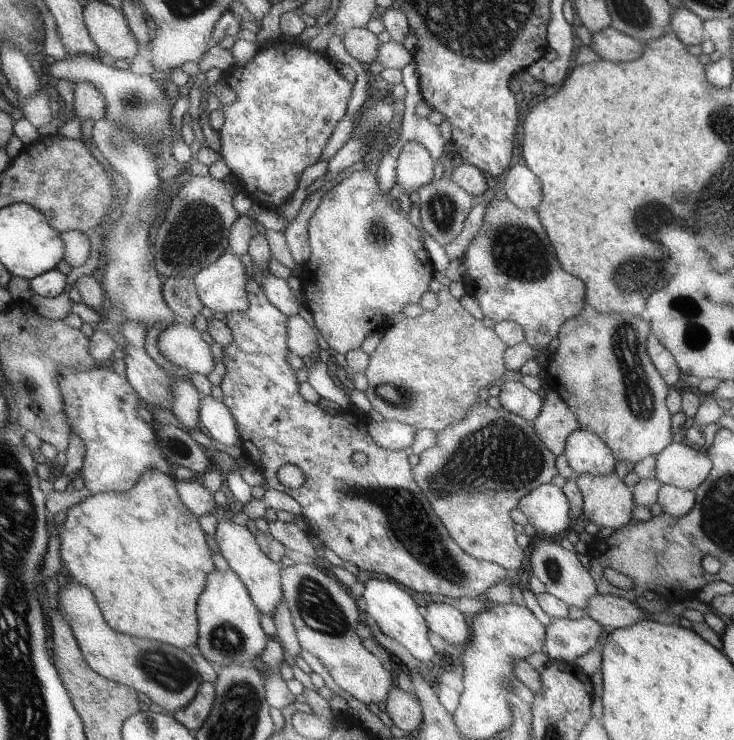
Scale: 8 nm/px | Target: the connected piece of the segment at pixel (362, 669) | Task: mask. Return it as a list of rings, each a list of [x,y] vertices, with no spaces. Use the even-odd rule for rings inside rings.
[[[294,564],[294,566],[283,566],[280,571],[281,583],[284,600],[290,608],[290,614],[295,626],[295,631],[303,650],[307,650],[313,656],[316,656],[320,662],[330,672],[333,681],[346,690],[350,696],[354,696],[356,700],[364,702],[364,704],[380,704],[386,702],[390,696],[391,689],[396,686],[394,676],[384,668],[384,662],[375,654],[368,652],[362,640],[356,633],[356,622],[360,618],[358,606],[354,604],[352,596],[346,592],[346,588],[334,580],[334,575],[330,576],[330,572],[326,574],[322,568],[318,568],[318,564],[310,566],[310,564]]]

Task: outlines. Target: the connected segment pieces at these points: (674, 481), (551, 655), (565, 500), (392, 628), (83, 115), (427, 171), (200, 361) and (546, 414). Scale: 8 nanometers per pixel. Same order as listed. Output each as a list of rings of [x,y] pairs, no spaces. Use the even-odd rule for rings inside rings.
[[[676,442],[656,455],[656,479],[663,485],[688,491],[698,489],[713,468],[710,456],[704,456],[698,450]]]
[[[586,614],[580,619],[552,618],[547,626],[544,652],[549,660],[574,664],[579,656],[598,646],[606,630]]]
[[[552,483],[540,485],[517,505],[536,528],[535,539],[554,538],[570,528],[570,499]]]
[[[371,578],[364,582],[361,601],[366,603],[365,612],[368,612],[378,624],[380,630],[390,636],[392,640],[400,642],[404,648],[411,652],[414,658],[431,664],[434,656],[438,656],[434,646],[428,640],[428,624],[424,616],[418,612],[418,604],[414,598],[396,582],[382,580],[382,578]]]
[[[79,82],[75,88],[75,98],[72,101],[76,117],[81,121],[94,121],[105,117],[107,102],[104,95],[92,82]]]
[[[406,142],[398,155],[395,182],[414,198],[416,192],[432,180],[435,163],[422,144]]]
[[[178,322],[162,331],[156,348],[166,360],[190,374],[206,376],[212,372],[216,362],[210,344],[194,325],[186,322]]]
[[[544,384],[547,400],[533,422],[540,438],[557,457],[566,452],[567,438],[580,429],[578,415],[551,387]]]

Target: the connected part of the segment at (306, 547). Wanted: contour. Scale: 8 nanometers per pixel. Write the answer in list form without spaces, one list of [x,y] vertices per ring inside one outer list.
[[[280,520],[268,522],[269,533],[272,534],[278,542],[281,542],[288,551],[302,552],[308,558],[312,558],[316,563],[322,560],[316,556],[315,547],[308,540],[308,532],[302,531],[296,523],[284,523]]]

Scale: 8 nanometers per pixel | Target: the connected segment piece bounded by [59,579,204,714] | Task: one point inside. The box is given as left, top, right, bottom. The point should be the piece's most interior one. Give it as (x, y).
(169, 676)

